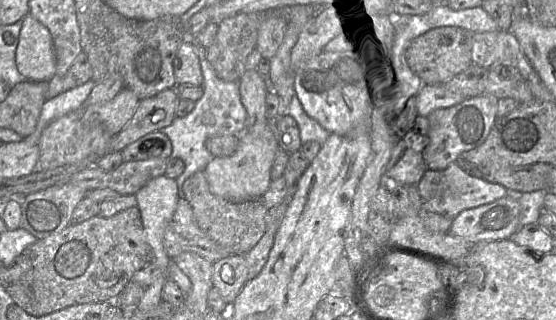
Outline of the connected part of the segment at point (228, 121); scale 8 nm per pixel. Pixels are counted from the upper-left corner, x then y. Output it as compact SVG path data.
M193 35L186 39L193 40L195 52L200 60L204 94L196 101L194 109L188 115L185 117L176 116L169 126L159 130L171 140L171 157L180 158L185 164L183 173L176 178L178 195L181 198L184 198L183 184L185 180L194 173L203 171L214 158L205 146L207 138L217 135L240 136L246 129L247 117L246 109L240 98L239 81L227 82L219 79L206 58L206 48L196 42Z

